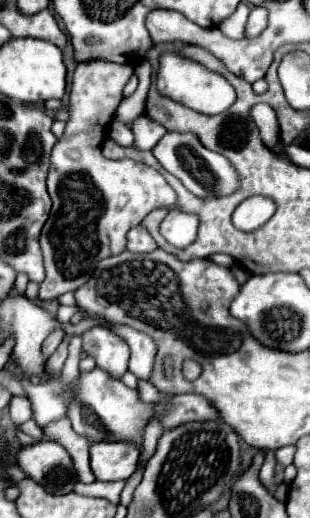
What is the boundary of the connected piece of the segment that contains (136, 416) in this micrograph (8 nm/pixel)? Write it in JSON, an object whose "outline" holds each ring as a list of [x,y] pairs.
{"outline":[[[94,367],[88,373],[80,373],[76,399],[68,403],[66,415],[72,421],[72,429],[88,437],[88,441],[134,441],[142,447],[142,429],[152,415],[152,405],[144,405],[138,399],[138,391],[128,389],[120,379]]]}

